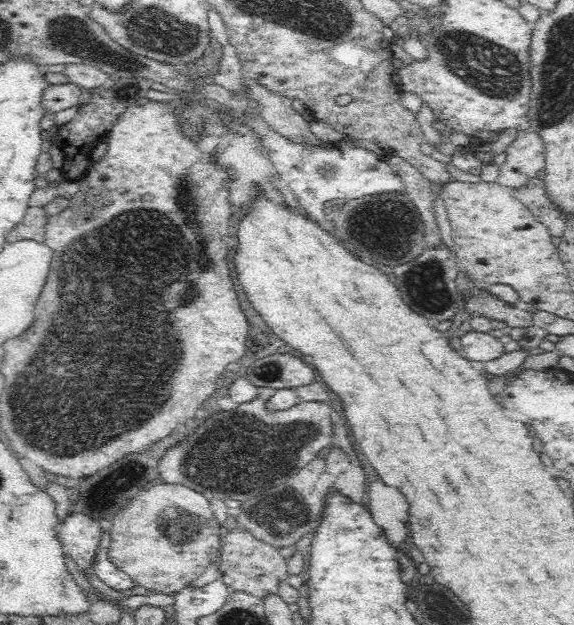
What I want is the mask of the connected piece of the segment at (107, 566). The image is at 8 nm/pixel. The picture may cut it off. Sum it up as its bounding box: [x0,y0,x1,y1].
[93,532,136,592]

